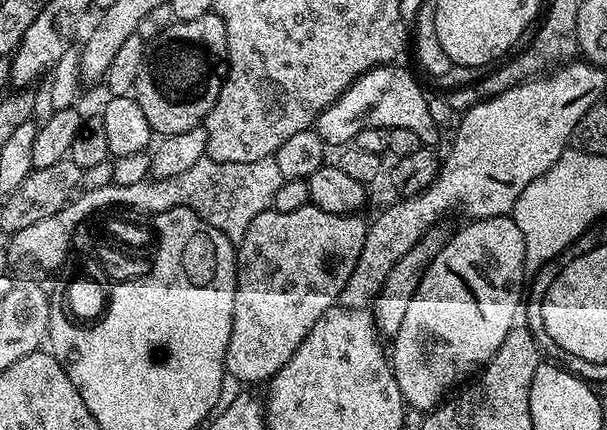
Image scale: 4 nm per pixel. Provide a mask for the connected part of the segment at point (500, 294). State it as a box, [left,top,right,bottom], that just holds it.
[390,216,526,413]

